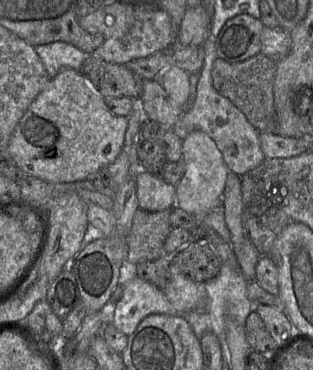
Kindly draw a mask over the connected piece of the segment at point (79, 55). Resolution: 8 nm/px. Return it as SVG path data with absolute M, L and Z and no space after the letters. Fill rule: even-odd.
M55 41L34 47L50 78L55 77L65 68L80 71L87 55L83 50L65 41Z

